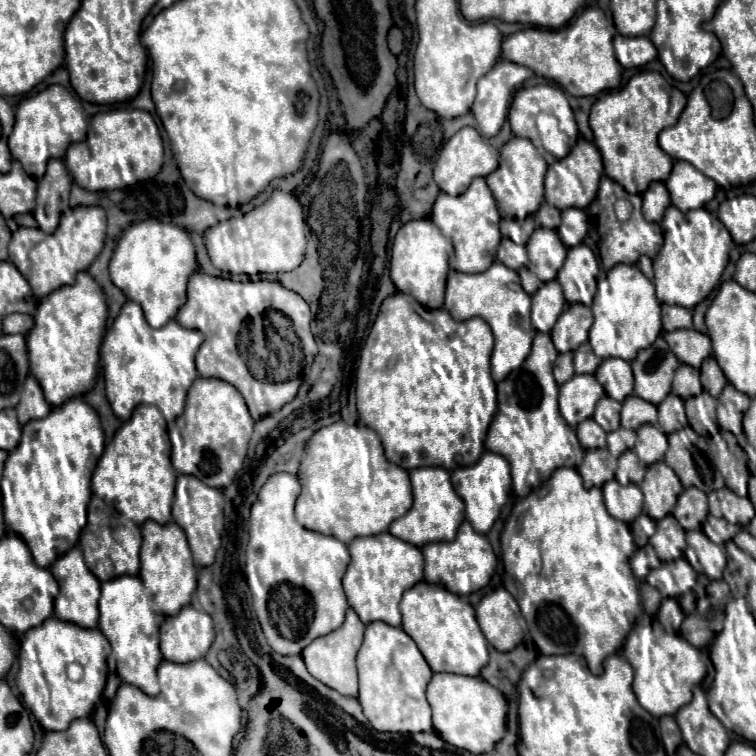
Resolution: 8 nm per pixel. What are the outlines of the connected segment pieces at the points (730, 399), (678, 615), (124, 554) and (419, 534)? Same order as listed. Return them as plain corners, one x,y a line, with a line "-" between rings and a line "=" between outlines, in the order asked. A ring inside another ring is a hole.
726,384
724,392
718,396
718,431
728,430
736,438
742,438
742,414
748,410
748,406
750,398
732,388
732,384
=
664,598
656,618
668,632
678,632
680,624
684,620
684,612
680,610
680,606
678,606
678,602
674,598
=
90,508
90,522
86,524
78,546
84,552
84,560
88,564
88,568
94,572
94,576
100,582
112,580
116,576
122,574
138,574
140,570
140,558
138,558
138,550
142,544
142,536
140,536
140,526
134,524
132,520
124,518
122,514
114,512
114,514
102,514
96,508
=
414,468
410,470
414,506
390,524
390,532
410,544
424,546
436,540
452,540
456,536
456,528
464,520
464,502
456,494
450,482
450,474
444,468

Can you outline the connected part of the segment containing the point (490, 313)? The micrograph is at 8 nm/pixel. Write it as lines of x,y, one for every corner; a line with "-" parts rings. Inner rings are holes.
494,262
488,270
478,274
464,274
450,270
446,284
446,300
443,307
452,314
454,320
466,320
472,316
488,322
494,334
494,352
492,352
492,378
496,382
504,380
512,370
520,368
526,360
534,328
530,326
530,296
518,284
520,276
516,270
506,268
500,262

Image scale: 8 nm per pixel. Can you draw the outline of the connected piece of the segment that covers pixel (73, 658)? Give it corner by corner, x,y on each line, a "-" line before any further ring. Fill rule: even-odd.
56,616
24,634
18,654
20,672
16,684
24,704
46,730
64,730
72,720
92,716
106,686
106,656
108,640
98,628
80,628

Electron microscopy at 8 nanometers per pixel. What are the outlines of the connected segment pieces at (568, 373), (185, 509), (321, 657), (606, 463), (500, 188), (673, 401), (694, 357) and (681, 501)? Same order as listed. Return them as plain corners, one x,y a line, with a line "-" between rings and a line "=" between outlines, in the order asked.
572,352
558,354
558,360
554,364
554,378
558,384
568,382
574,376
574,364
572,364
=
188,474
178,476
176,498
172,504
172,518
186,532
196,566
210,566
216,556
216,550
220,548
220,532
224,528
222,506
224,506
224,496
218,488
208,488
204,482
196,480
196,476
=
348,608
346,612
346,620
344,624
336,630
336,632
330,632
328,636
320,636
316,638
312,644
308,644
308,648
304,648
302,652
302,658
306,662
306,668
308,672
324,682
326,686
334,688
336,692
344,694
344,696
358,696
358,674
356,674
356,664
354,664
354,658
356,658
356,652
362,644
362,636
364,636
364,624
362,620
356,616
356,612
352,608
=
606,448
586,450
578,472
584,478
586,486
602,486
614,478
616,458
=
514,136
502,146
500,166
486,176
486,184
492,190
500,212
524,220
526,216
534,214
544,202
544,174
546,174
546,160
538,154
534,144
526,138
=
668,394
664,402
658,404
658,424
662,432
670,434
674,430
680,430
686,424
684,414
684,402
676,394
=
694,328
668,332
664,338
668,340
668,346
672,348
674,356
680,362
690,364
692,368
700,368
702,360
712,354
710,336
704,334
704,332
698,332
=
686,488
678,497
676,510
672,512
684,530
701,528
706,514
708,514
706,494
700,492
698,488

